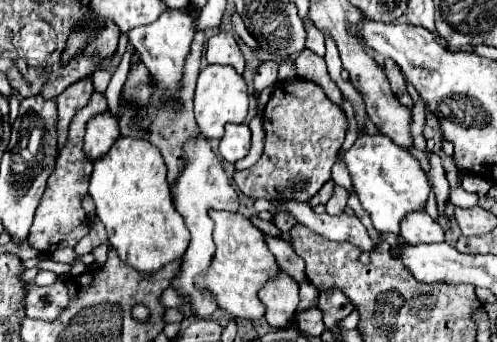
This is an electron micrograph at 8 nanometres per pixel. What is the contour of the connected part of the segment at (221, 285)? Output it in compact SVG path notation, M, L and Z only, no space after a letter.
M211 209L209 215L215 221L213 241L217 245L217 251L215 251L209 271L201 279L197 279L197 283L213 291L213 295L217 295L219 307L225 309L229 315L233 315L235 319L245 319L245 321L261 319L265 315L265 305L257 297L257 291L281 271L281 267L277 265L277 259L267 249L265 233L257 229L241 213Z

